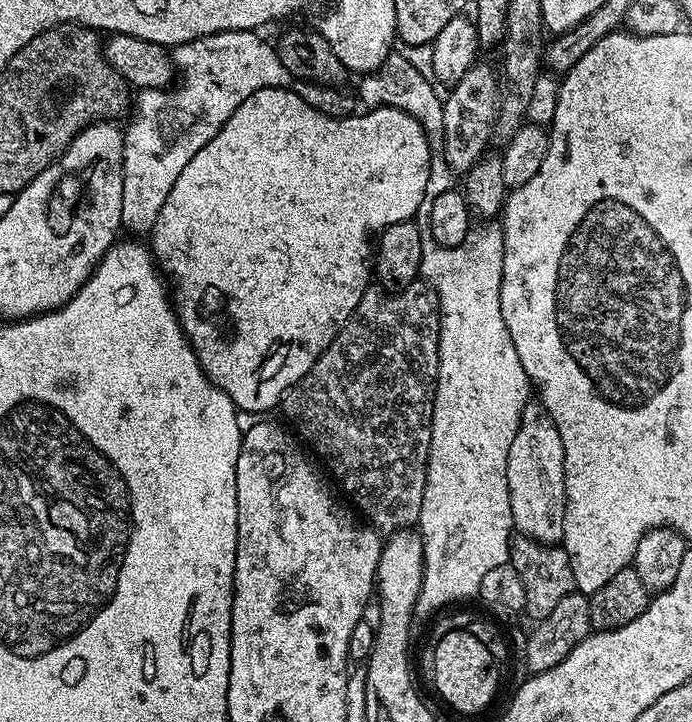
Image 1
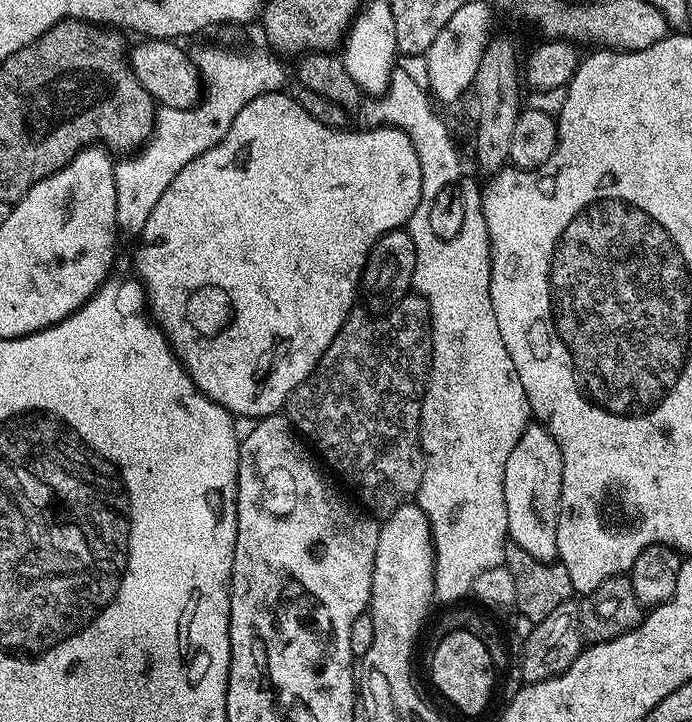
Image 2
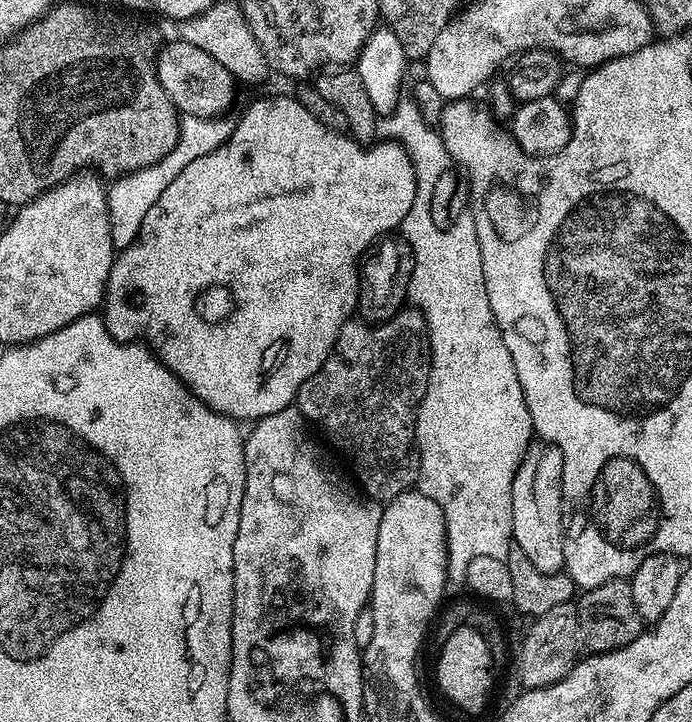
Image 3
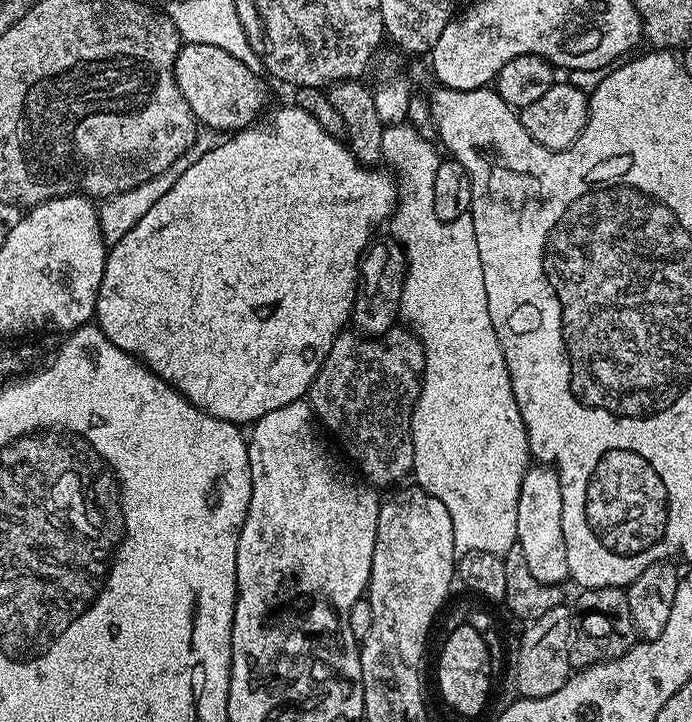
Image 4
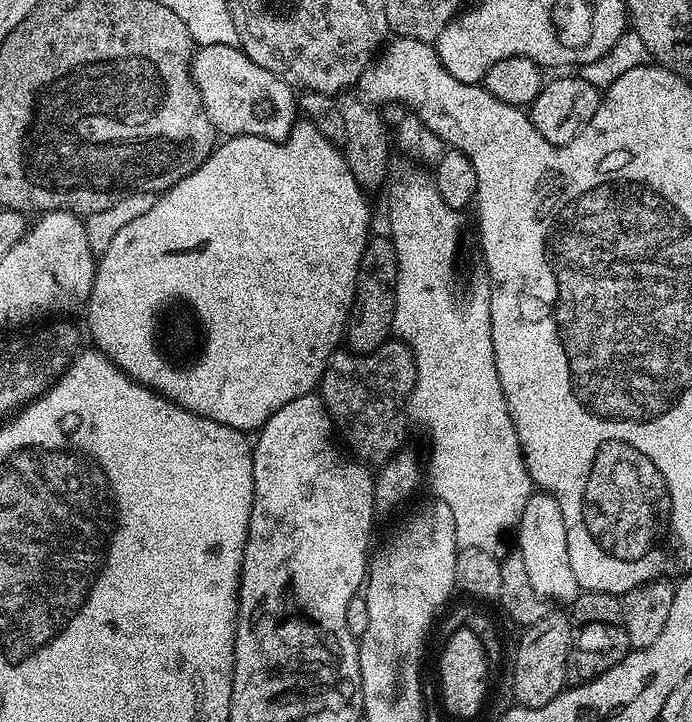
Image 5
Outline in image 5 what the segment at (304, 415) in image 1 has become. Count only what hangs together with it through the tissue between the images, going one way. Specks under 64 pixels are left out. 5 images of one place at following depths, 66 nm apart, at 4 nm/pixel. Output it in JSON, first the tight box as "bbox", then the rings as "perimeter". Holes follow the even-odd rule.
{"bbox":[318,338,416,466],"perimeter":[[[395,338],[381,344],[373,352],[344,351],[337,350],[328,360],[326,370],[318,385],[318,395],[326,406],[328,417],[332,419],[335,431],[339,435],[340,432],[344,435],[345,442],[357,452],[355,455],[365,465],[382,466],[405,447],[406,405],[408,395],[412,393],[412,387],[416,381],[416,363],[411,350]]]}

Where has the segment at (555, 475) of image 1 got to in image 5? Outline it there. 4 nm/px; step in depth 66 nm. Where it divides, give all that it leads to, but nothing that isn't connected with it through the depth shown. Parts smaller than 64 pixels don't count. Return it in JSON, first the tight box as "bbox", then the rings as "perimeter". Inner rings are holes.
{"bbox":[514,490,582,605],"perimeter":[[[543,490],[533,491],[526,502],[526,510],[522,510],[520,525],[514,533],[515,547],[522,554],[522,563],[526,566],[526,574],[530,578],[530,586],[534,586],[536,593],[549,602],[571,605],[572,601],[580,595],[582,589],[574,578],[574,569],[570,566],[570,546],[566,546],[566,522],[562,522],[562,510],[558,502]]]}

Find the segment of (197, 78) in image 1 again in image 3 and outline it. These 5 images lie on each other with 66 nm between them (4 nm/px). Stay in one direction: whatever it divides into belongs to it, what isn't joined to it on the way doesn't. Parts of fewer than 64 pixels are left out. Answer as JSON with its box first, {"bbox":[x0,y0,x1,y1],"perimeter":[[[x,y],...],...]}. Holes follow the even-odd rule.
{"bbox":[107,115,236,250],"perimeter":[[[227,115],[222,116],[184,116],[180,122],[180,133],[178,142],[168,154],[152,166],[146,166],[142,170],[127,172],[124,176],[115,177],[107,185],[108,190],[108,213],[110,214],[110,238],[113,249],[119,250],[130,246],[134,238],[138,238],[138,230],[142,230],[142,221],[146,218],[146,213],[150,211],[150,206],[158,202],[158,198],[194,162],[194,158],[202,158],[202,154],[210,154],[210,150],[218,150],[232,137],[232,132],[236,128],[236,120]]]}

